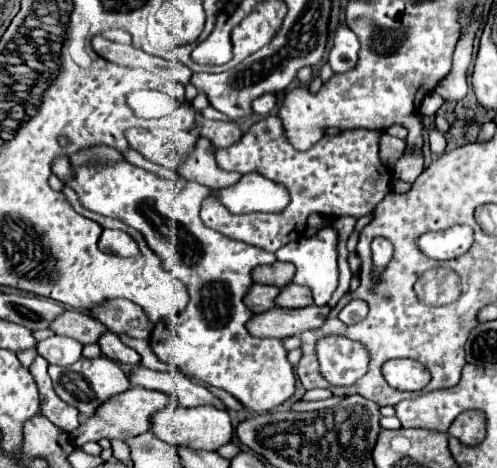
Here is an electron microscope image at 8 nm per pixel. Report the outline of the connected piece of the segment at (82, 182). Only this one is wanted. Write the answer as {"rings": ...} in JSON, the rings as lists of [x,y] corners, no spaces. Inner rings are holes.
{"rings":[[[114,163],[114,165],[96,165],[96,167],[76,167],[74,177],[68,183],[80,197],[82,205],[90,211],[116,217],[124,221],[126,225],[138,229],[146,241],[148,247],[162,259],[164,267],[174,273],[180,281],[186,283],[188,293],[190,293],[190,303],[188,307],[180,313],[178,325],[176,321],[172,323],[158,323],[156,329],[152,331],[150,337],[150,347],[156,353],[158,359],[168,359],[168,365],[178,373],[192,377],[196,381],[204,381],[212,387],[228,391],[232,397],[236,397],[246,409],[256,411],[256,413],[266,413],[270,409],[276,409],[284,401],[288,401],[294,395],[296,387],[296,375],[294,367],[288,361],[288,351],[282,343],[282,339],[256,339],[248,333],[246,321],[254,317],[254,313],[244,305],[244,297],[248,289],[252,287],[252,271],[258,265],[270,265],[276,261],[276,255],[252,245],[246,245],[236,239],[228,239],[226,235],[206,227],[200,219],[200,207],[202,201],[210,195],[216,195],[220,203],[234,215],[242,213],[252,213],[254,211],[270,212],[284,209],[288,203],[288,191],[282,185],[276,185],[274,181],[268,181],[266,177],[258,177],[258,173],[246,173],[242,179],[226,189],[210,189],[200,183],[186,181],[182,177],[178,179],[162,179],[156,177],[154,173],[148,173],[132,163]],[[178,335],[176,341],[176,351],[170,351],[168,357],[168,347],[172,339]]]}

